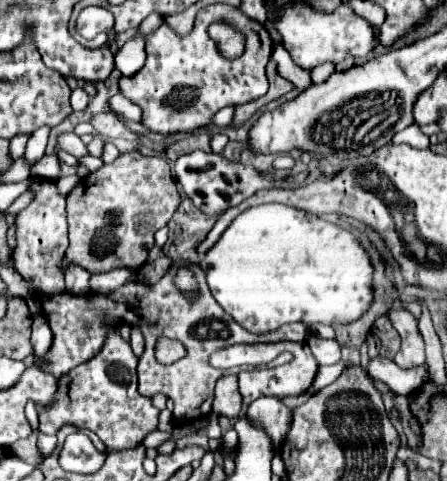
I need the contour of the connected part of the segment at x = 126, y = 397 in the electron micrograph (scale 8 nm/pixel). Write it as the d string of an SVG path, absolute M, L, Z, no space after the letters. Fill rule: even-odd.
M110 320L106 324L102 350L92 360L80 364L76 370L70 370L68 376L58 380L58 390L50 408L36 406L40 414L40 432L56 434L62 424L74 424L78 428L92 430L110 450L136 448L142 444L142 440L156 430L158 410L136 390L136 364L138 358L130 344L120 336L118 320Z

